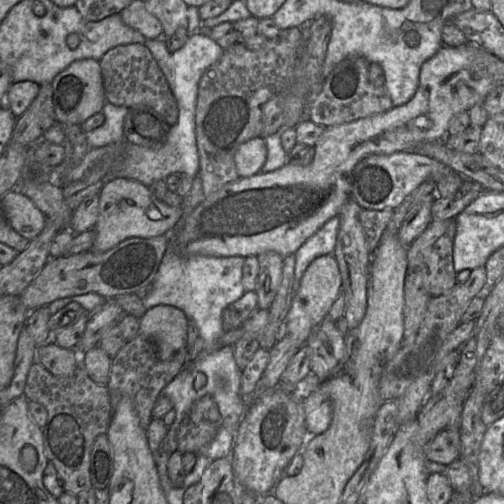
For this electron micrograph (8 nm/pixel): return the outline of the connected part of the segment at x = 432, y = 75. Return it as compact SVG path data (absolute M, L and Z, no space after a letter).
M473 43L441 47L421 66L419 86L409 102L366 118L326 127L314 146L314 157L308 165L286 163L273 172L258 173L226 184L208 198L204 198L185 218L173 246L186 255L246 258L272 251L284 258L294 254L329 219L339 215L341 207L350 197L349 174L361 159L372 154L388 155L400 151L414 151L423 143L444 140L449 122L454 115L484 102L497 85L487 77L476 75L475 60L481 50L486 51Z

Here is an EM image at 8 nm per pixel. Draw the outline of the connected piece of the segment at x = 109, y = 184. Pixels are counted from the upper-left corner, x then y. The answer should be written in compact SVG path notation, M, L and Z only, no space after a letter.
M126 177L112 178L105 182L99 192L98 218L93 228L96 237L91 250L106 252L132 237L151 238L170 235L182 214L182 207L169 206L158 200L143 183Z

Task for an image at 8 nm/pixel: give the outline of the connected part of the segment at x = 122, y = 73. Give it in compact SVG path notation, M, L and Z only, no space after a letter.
M126 44L107 51L99 60L106 101L115 106L147 106L173 126L178 121L176 99L157 61L144 44Z

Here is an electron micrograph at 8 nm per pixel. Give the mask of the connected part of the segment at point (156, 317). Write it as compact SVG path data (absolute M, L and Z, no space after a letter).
M157 305L139 322L139 334L154 343L159 359L170 360L185 345L189 320L180 309Z

